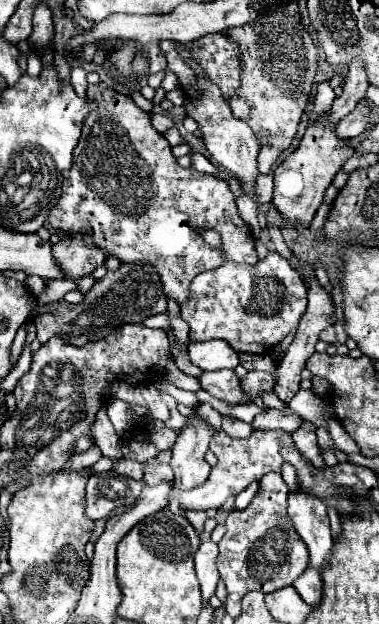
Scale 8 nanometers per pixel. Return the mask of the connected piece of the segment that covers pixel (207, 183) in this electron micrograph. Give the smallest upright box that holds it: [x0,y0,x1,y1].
[49,83,257,303]

